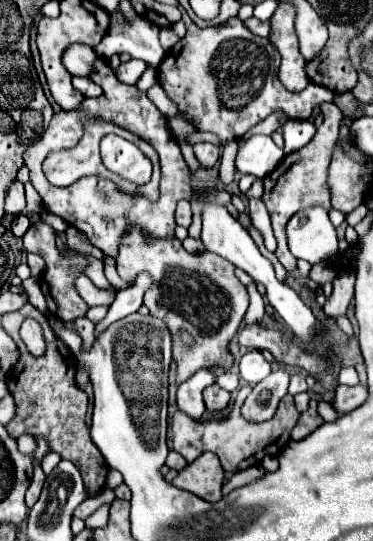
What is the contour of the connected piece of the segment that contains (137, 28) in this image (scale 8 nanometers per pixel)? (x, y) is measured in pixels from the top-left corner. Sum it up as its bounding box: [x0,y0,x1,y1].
[95,17,165,67]

